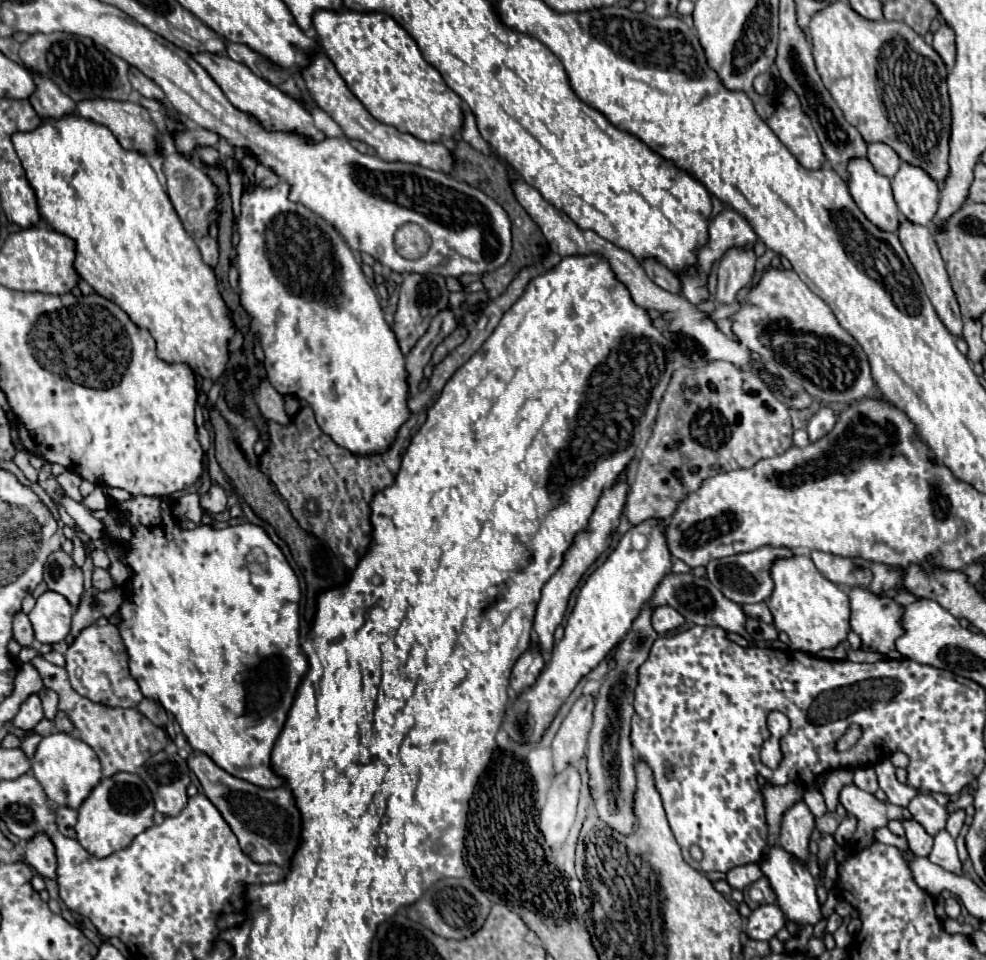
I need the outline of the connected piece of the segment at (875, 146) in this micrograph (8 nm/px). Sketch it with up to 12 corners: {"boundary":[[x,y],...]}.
{"boundary":[[870,143],[868,159],[886,177],[894,177],[898,153],[886,143]]}

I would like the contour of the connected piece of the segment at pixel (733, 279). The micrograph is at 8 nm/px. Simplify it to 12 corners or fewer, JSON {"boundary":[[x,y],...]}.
{"boundary":[[728,249],[718,265],[716,303],[736,301],[754,275],[754,251]]}

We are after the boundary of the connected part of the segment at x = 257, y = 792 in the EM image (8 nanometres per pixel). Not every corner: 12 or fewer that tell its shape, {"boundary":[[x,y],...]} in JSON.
{"boundary":[[202,753],[188,765],[258,863],[300,841],[290,789],[256,787]]}

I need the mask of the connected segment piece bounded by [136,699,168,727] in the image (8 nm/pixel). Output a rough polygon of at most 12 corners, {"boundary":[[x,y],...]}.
{"boundary":[[142,699],[136,709],[152,723],[164,727],[166,713],[152,699]]}

